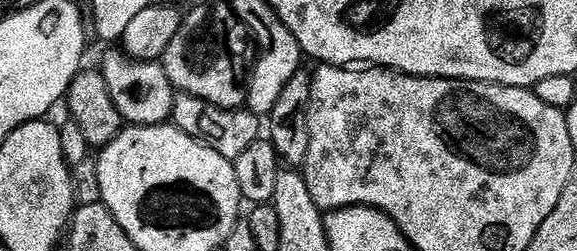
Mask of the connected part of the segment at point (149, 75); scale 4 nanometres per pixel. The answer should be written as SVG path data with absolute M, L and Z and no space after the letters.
M121 48L111 49L114 50L102 57L100 72L104 75L104 83L108 83L112 103L116 103L116 111L120 111L123 122L127 126L167 124L174 115L176 90L161 64L158 61L136 61L126 56Z

